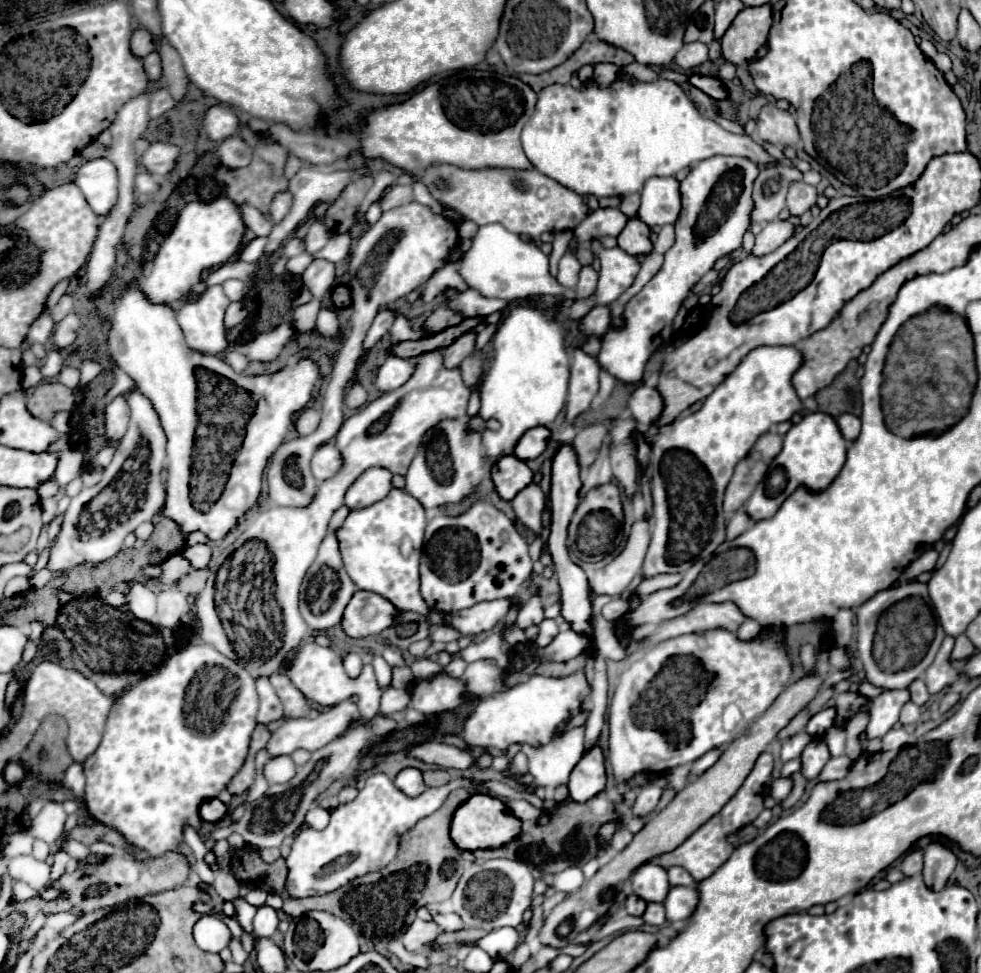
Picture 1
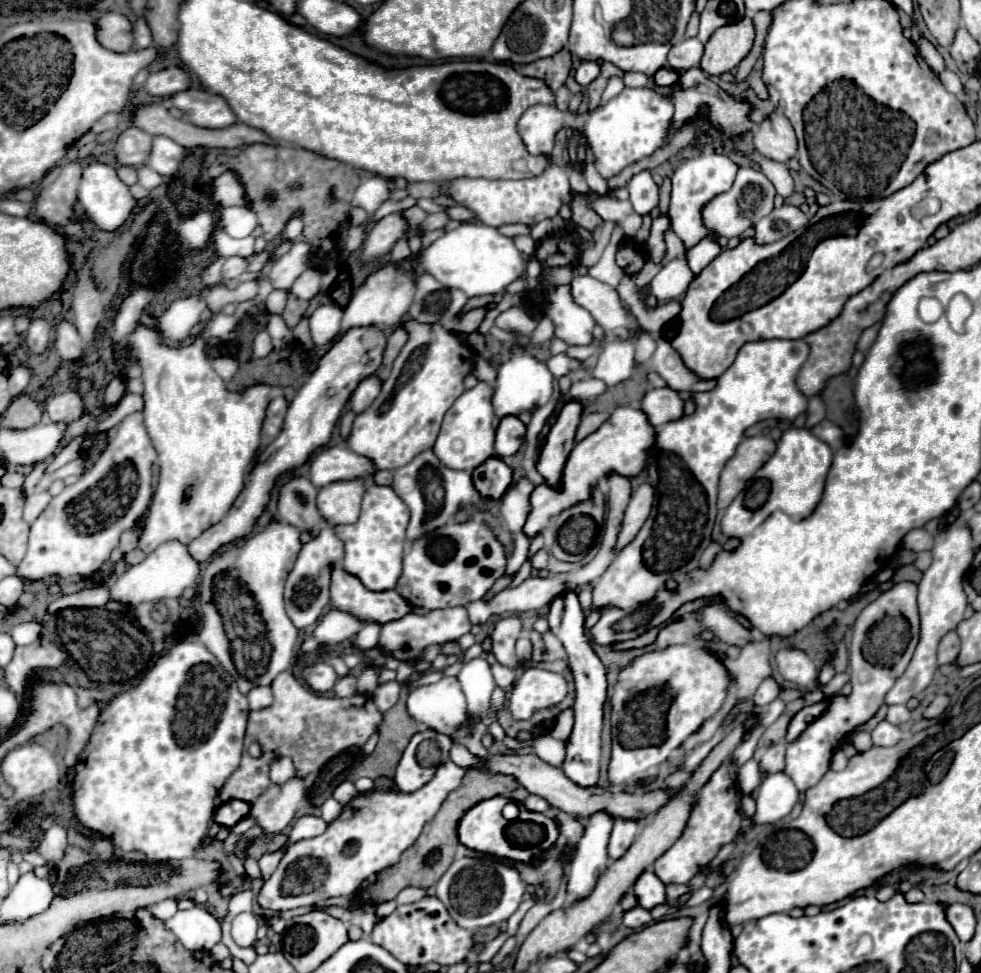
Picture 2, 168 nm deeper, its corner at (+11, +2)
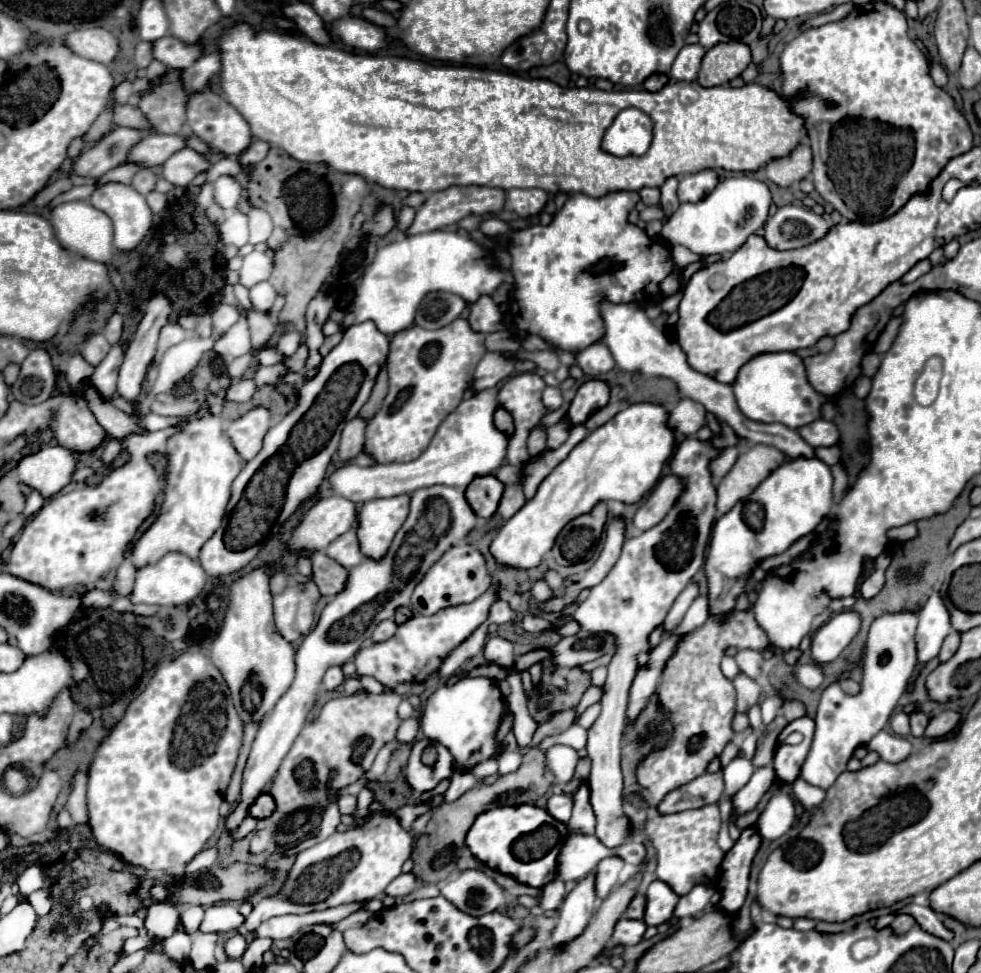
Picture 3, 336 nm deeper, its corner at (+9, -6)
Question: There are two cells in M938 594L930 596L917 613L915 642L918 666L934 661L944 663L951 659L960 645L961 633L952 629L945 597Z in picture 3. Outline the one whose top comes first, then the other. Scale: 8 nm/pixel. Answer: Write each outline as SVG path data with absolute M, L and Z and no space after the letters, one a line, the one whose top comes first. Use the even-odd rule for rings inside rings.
M939 592L928 598L924 607L917 613L916 649L917 664L936 661L944 638L953 630L949 611L945 606L944 595Z
M952 630L949 635L944 638L942 648L939 651L936 661L944 663L948 661L948 659L951 659L952 655L956 653L957 647L960 645L960 634L958 631Z

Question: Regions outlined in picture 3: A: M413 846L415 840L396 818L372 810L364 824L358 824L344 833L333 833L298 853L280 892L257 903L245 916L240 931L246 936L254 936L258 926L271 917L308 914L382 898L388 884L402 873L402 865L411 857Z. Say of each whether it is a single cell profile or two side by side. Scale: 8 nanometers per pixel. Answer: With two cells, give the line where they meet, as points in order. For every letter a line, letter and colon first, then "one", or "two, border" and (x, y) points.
A: one

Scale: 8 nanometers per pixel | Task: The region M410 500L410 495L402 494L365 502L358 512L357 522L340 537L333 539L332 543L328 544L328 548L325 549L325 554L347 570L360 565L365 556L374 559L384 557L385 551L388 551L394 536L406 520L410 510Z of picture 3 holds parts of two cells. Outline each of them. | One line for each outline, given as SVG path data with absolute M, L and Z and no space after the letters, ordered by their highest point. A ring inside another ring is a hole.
M410 495L373 499L358 512L358 540L367 557L380 559L392 544L410 510Z
M355 523L340 537L333 539L332 543L328 544L328 548L325 549L325 554L328 555L329 559L333 559L347 570L360 565L365 558L360 547L357 530L358 525Z

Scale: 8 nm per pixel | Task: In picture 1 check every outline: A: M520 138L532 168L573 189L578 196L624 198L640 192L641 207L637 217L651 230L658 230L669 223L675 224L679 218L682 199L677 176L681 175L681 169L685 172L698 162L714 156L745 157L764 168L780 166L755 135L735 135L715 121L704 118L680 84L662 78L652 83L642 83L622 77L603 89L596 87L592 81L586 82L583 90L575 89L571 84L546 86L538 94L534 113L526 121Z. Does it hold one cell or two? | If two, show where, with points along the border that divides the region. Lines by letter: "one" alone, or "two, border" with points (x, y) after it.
A: two, border (676, 176), (651, 176), (642, 185), (640, 192)

